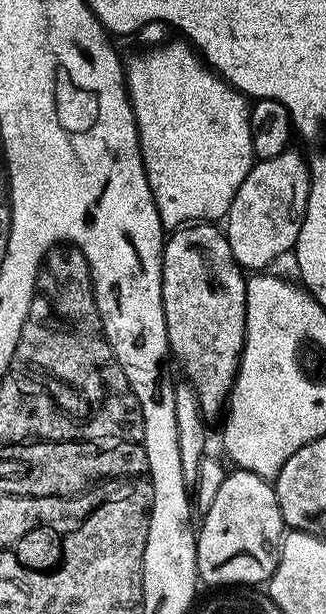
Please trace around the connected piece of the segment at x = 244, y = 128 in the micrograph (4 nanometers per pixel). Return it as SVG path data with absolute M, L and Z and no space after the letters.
M180 42L165 43L127 63L129 100L137 122L143 165L159 209L161 225L166 229L198 221L224 220L239 185L243 185L255 162L251 145L250 100L217 72L206 67L205 60L188 42Z

